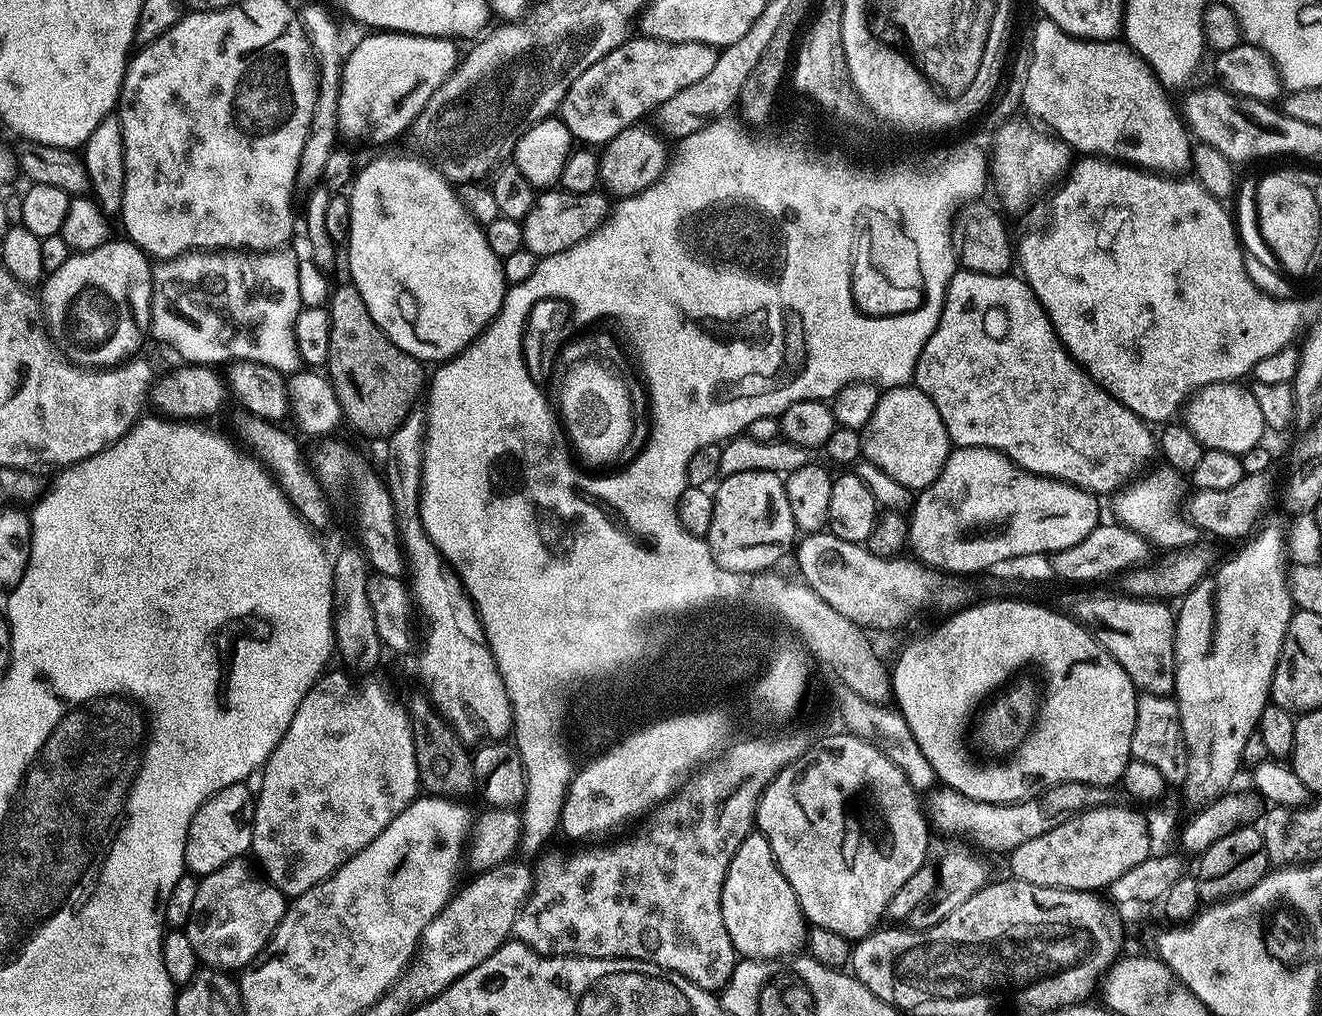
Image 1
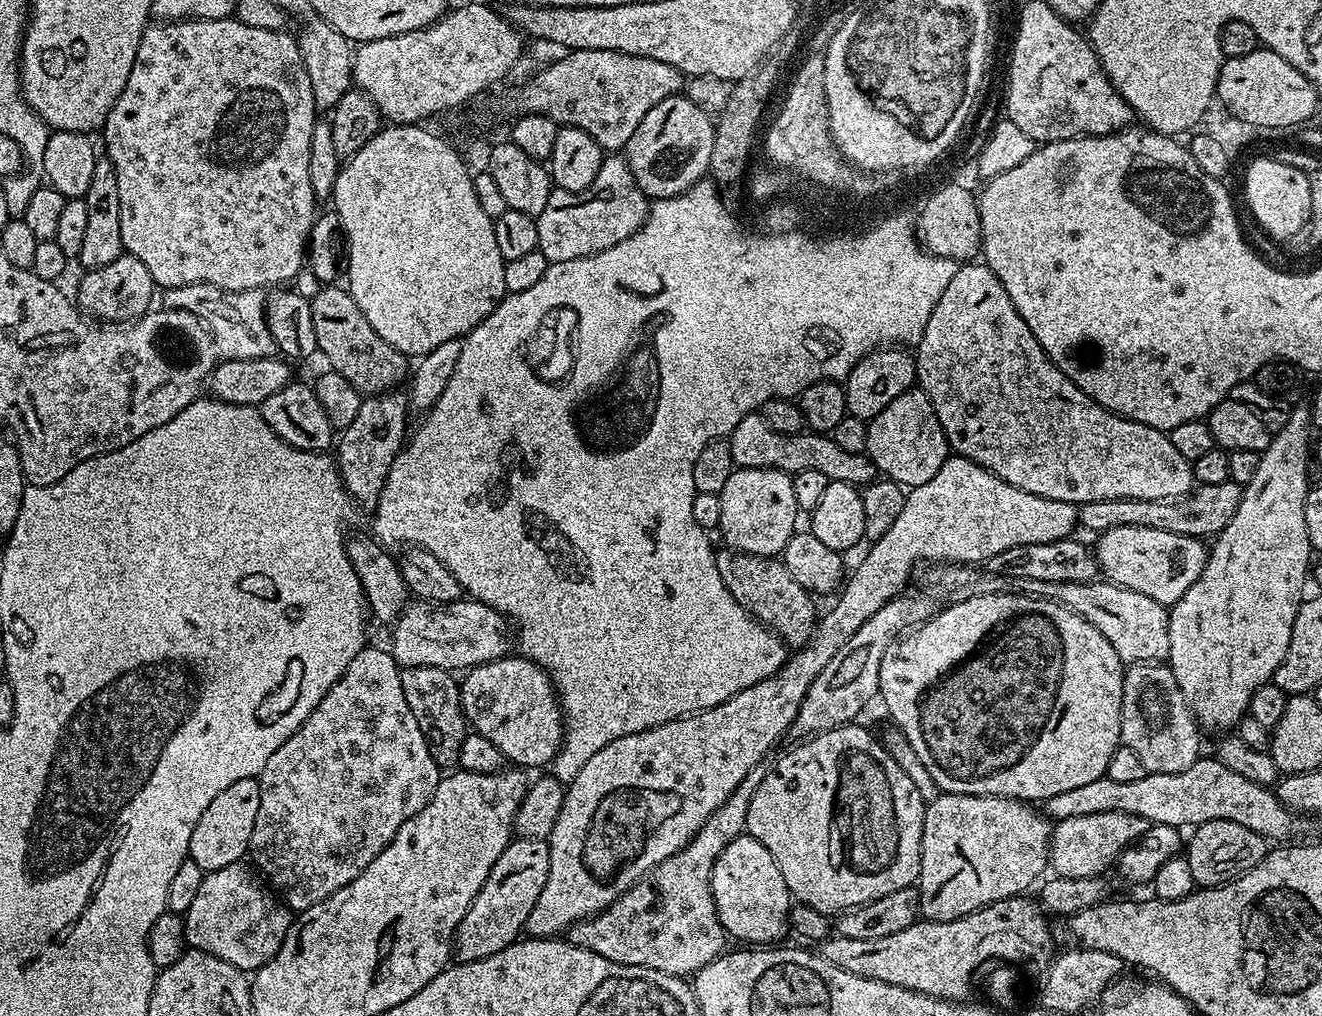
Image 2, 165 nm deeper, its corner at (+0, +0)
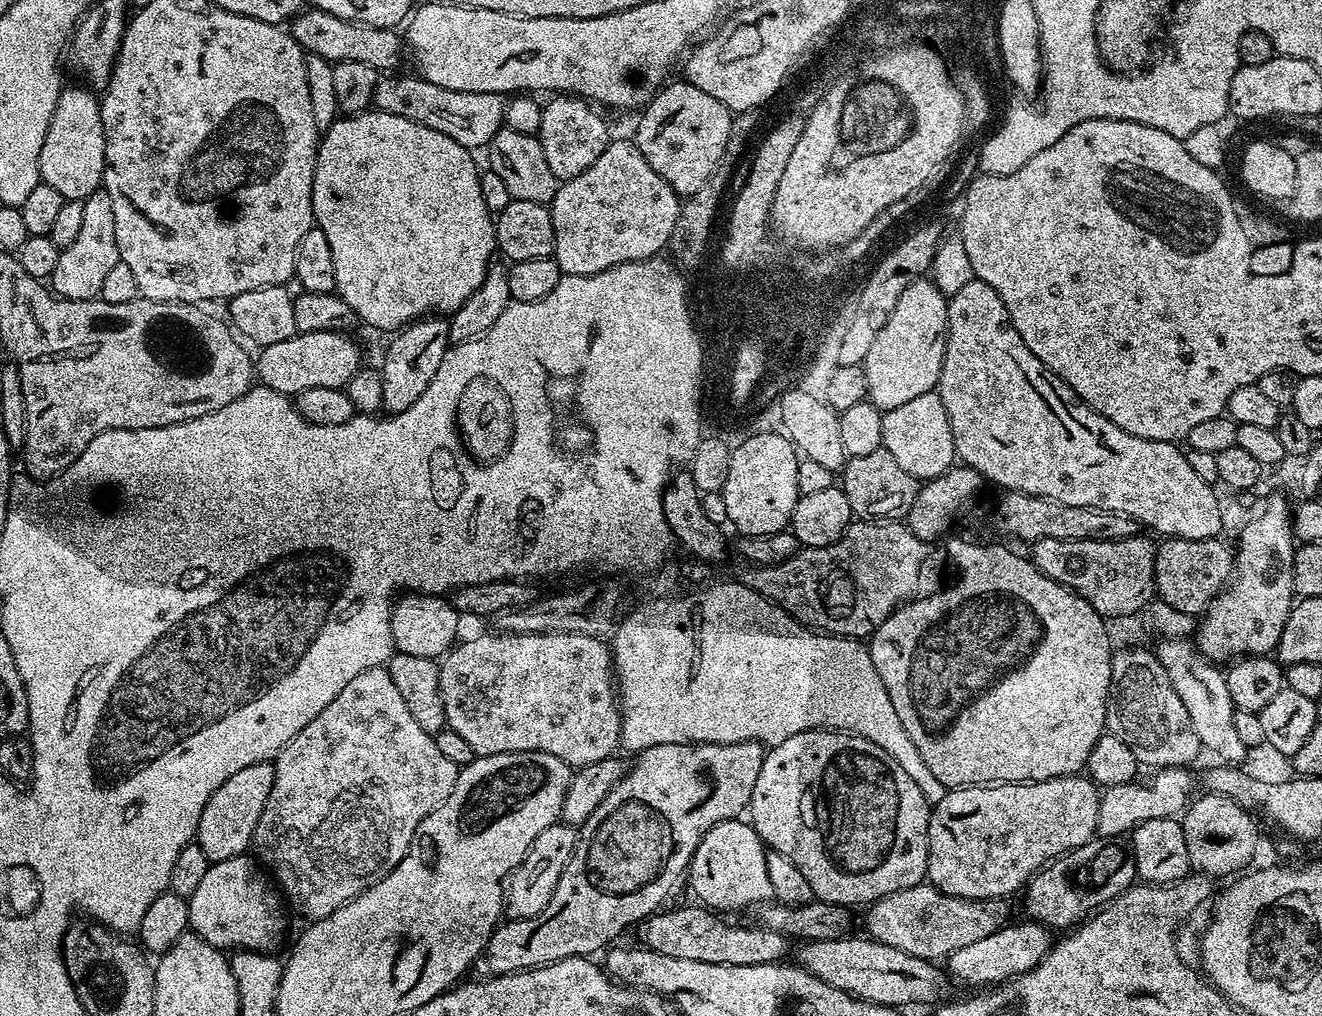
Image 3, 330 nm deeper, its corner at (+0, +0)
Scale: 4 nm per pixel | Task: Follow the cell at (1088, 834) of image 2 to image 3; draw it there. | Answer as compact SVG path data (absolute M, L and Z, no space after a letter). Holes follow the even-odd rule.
M1162 768L1153 771L1152 777L1145 784L1133 782L1126 786L1110 786L1103 789L1099 798L1097 833L1100 836L1104 835L1104 838L1124 838L1142 822L1150 822L1150 818L1179 817L1188 807L1193 795L1190 773L1188 768Z

